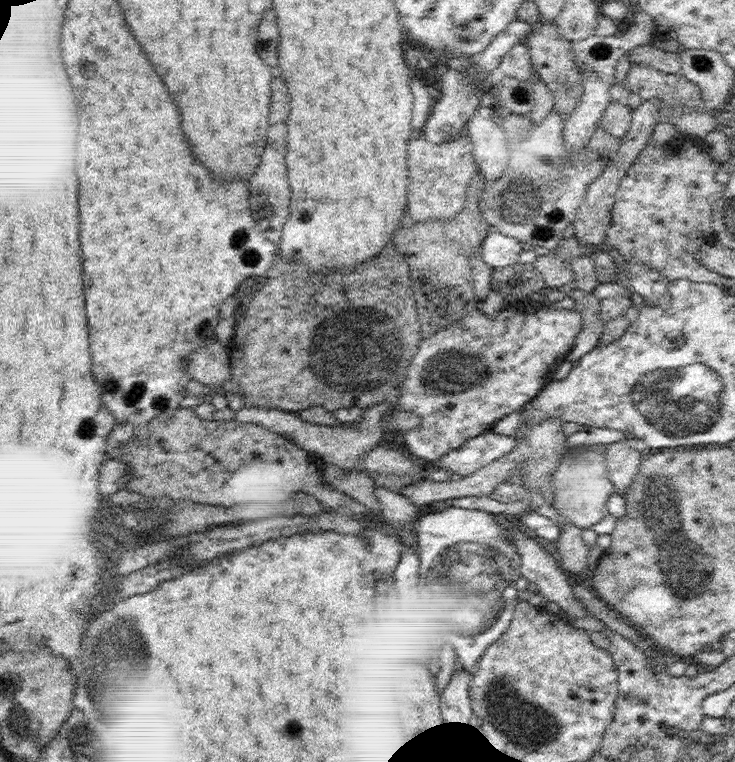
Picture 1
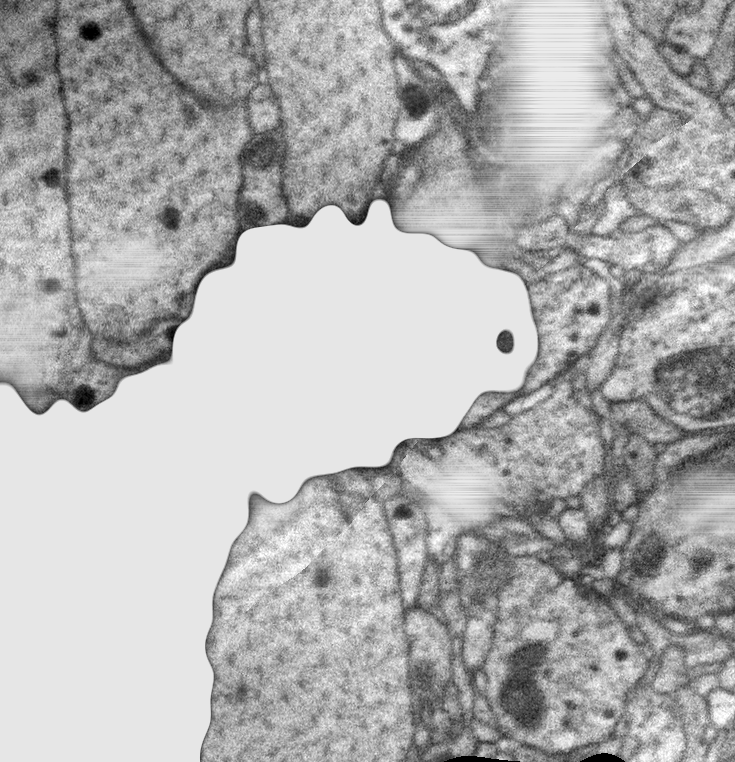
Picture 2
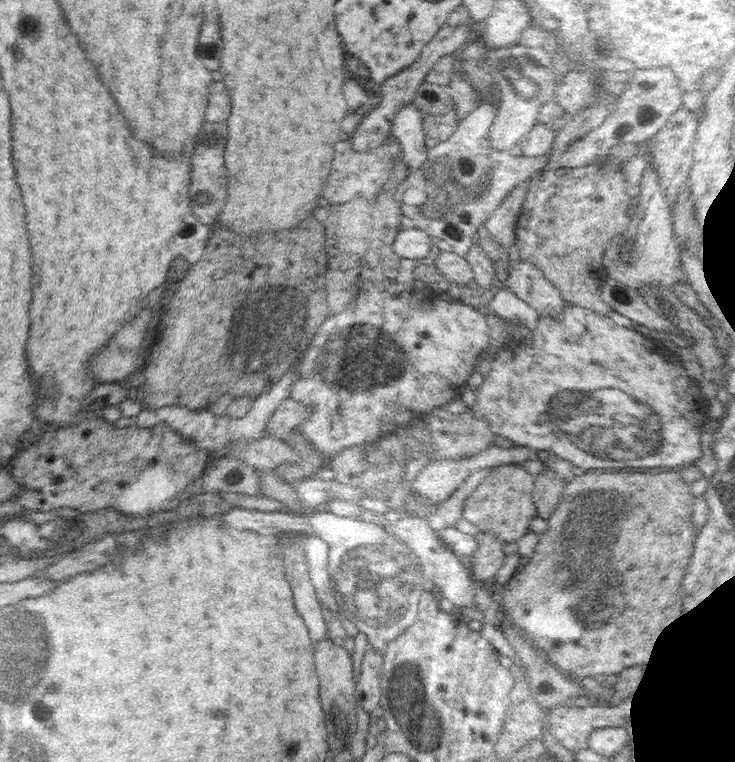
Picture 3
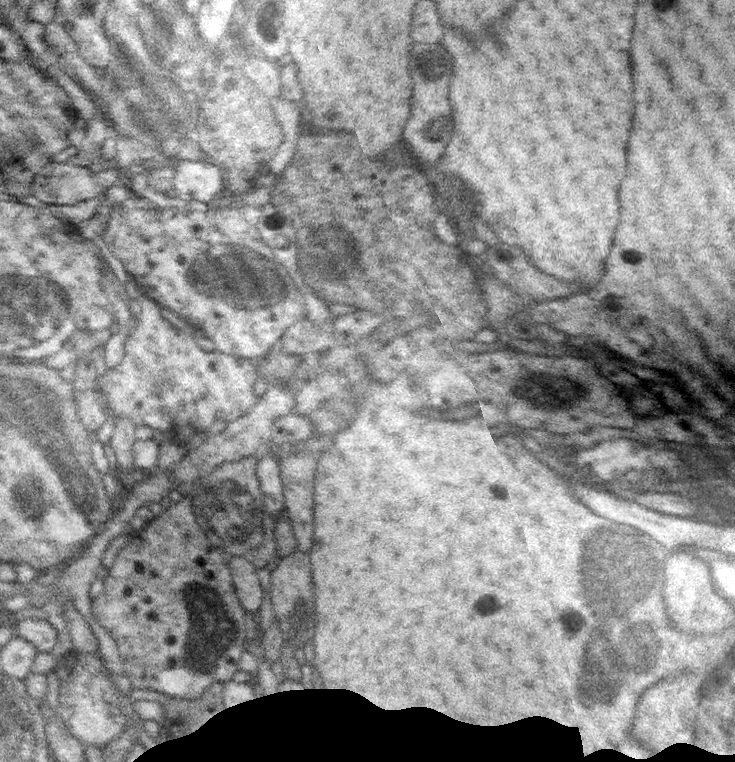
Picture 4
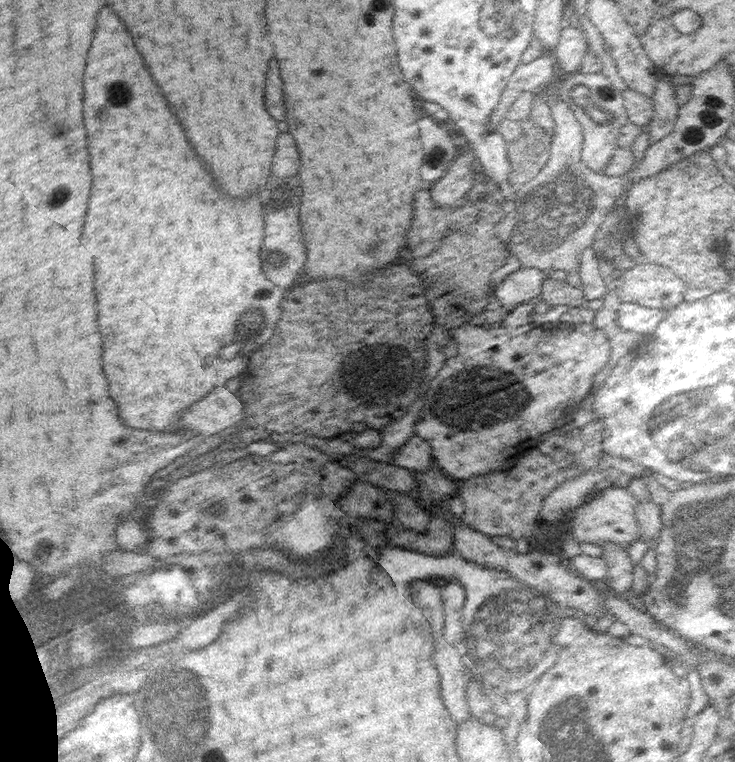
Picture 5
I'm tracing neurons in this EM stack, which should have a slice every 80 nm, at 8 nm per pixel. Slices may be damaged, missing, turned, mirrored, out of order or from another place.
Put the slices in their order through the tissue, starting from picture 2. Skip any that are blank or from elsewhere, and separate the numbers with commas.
2, 4, 5, 3, 1

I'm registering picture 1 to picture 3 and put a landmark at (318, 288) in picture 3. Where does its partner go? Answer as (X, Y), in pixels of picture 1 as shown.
(405, 311)

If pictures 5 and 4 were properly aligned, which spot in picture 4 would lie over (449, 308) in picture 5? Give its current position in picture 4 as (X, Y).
(261, 187)

